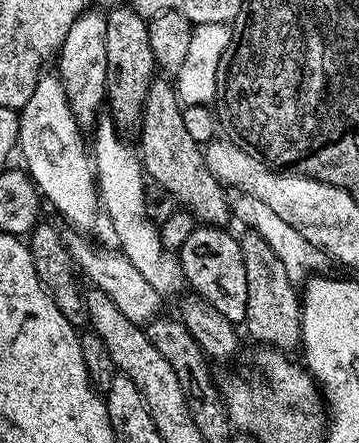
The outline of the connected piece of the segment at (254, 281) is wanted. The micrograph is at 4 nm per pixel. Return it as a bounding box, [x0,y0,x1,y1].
[241,232,302,352]

